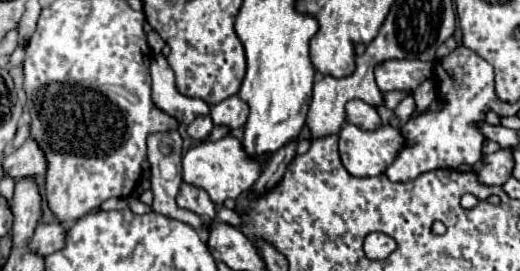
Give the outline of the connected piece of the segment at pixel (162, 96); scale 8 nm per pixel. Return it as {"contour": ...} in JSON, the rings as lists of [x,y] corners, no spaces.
{"contour":[[[157,54],[155,60],[151,62],[151,78],[153,78],[153,102],[173,118],[179,118],[181,124],[191,124],[197,116],[209,114],[211,106],[207,102],[183,96],[175,88],[173,70],[163,54]]]}

